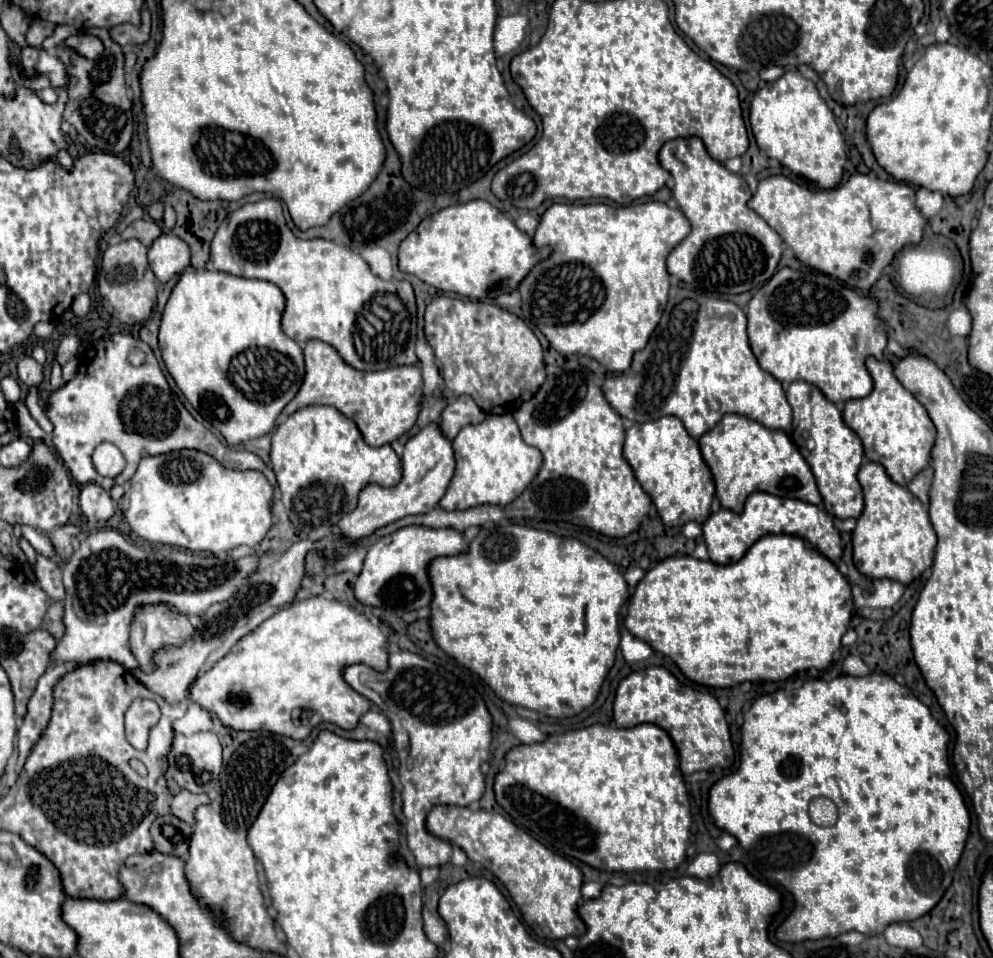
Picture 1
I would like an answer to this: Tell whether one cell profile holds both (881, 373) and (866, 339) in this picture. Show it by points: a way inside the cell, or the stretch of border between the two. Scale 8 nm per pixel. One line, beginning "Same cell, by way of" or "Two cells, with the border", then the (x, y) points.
Two cells, with the border (841, 406), (847, 401), (865, 398), (872, 392), (873, 380), (871, 373), (868, 372), (866, 360), (870, 356), (875, 356), (877, 359), (886, 358)

